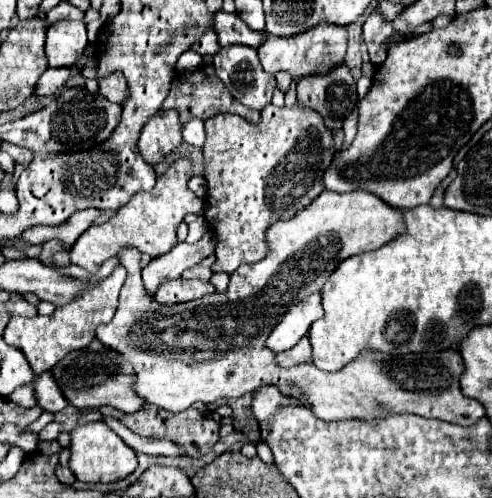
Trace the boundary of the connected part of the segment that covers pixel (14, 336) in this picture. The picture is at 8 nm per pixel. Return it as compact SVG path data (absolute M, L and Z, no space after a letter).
M120 264L108 278L96 282L94 286L84 288L72 302L56 308L52 316L36 316L36 318L14 316L4 330L6 344L22 350L36 376L44 370L50 370L68 352L88 346L94 340L94 330L100 324L108 324L114 318L114 312L118 308L118 294L120 288L124 286L124 280L126 280L126 268Z

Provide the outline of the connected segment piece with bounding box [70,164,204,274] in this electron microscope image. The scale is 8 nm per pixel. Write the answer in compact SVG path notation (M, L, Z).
M174 164L172 170L164 172L156 180L156 186L150 192L138 192L108 222L100 226L90 226L70 250L72 264L82 266L84 270L94 274L104 260L116 256L124 246L134 246L152 258L170 252L176 246L176 228L184 220L184 216L188 212L200 214L204 210L204 202L188 188L190 176L190 166Z

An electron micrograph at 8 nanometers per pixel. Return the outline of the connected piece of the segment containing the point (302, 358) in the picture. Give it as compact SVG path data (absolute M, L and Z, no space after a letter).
M304 336L294 348L290 350L284 350L276 356L276 362L284 368L288 366L296 366L296 364L306 364L306 362L312 362L312 350L310 350L310 342L308 338Z

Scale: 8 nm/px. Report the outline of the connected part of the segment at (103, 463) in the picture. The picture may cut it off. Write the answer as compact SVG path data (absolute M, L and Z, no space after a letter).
M88 422L70 432L70 468L82 482L116 482L132 474L138 466L134 450L104 422Z

